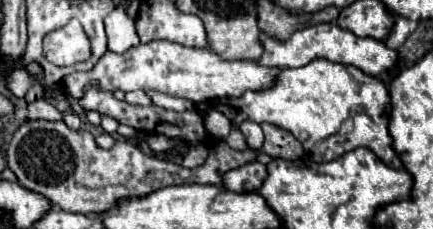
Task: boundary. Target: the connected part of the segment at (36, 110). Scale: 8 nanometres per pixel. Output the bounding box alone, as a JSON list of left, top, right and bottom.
[27,99,62,121]

